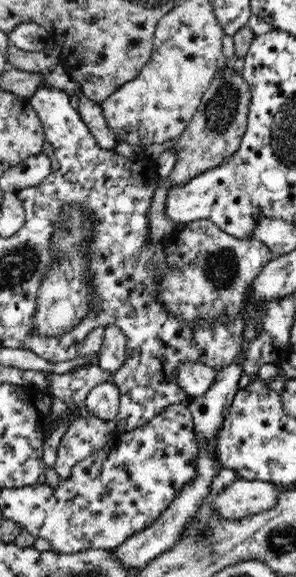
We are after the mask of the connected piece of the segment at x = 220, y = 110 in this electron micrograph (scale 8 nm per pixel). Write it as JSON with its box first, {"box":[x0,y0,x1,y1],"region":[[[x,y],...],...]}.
{"box":[148,63,251,242],"region":[[[220,63],[210,87],[202,96],[196,113],[174,144],[177,150],[177,161],[170,175],[161,179],[158,183],[159,187],[154,191],[150,209],[148,209],[148,222],[150,222],[148,242],[164,241],[172,237],[174,231],[184,229],[185,223],[174,222],[166,214],[166,197],[168,197],[169,188],[187,185],[186,183],[194,179],[196,175],[204,173],[206,169],[222,165],[226,157],[231,157],[233,153],[236,153],[246,131],[251,95],[249,85],[244,81],[241,73],[232,70],[232,63],[223,66]]]}

